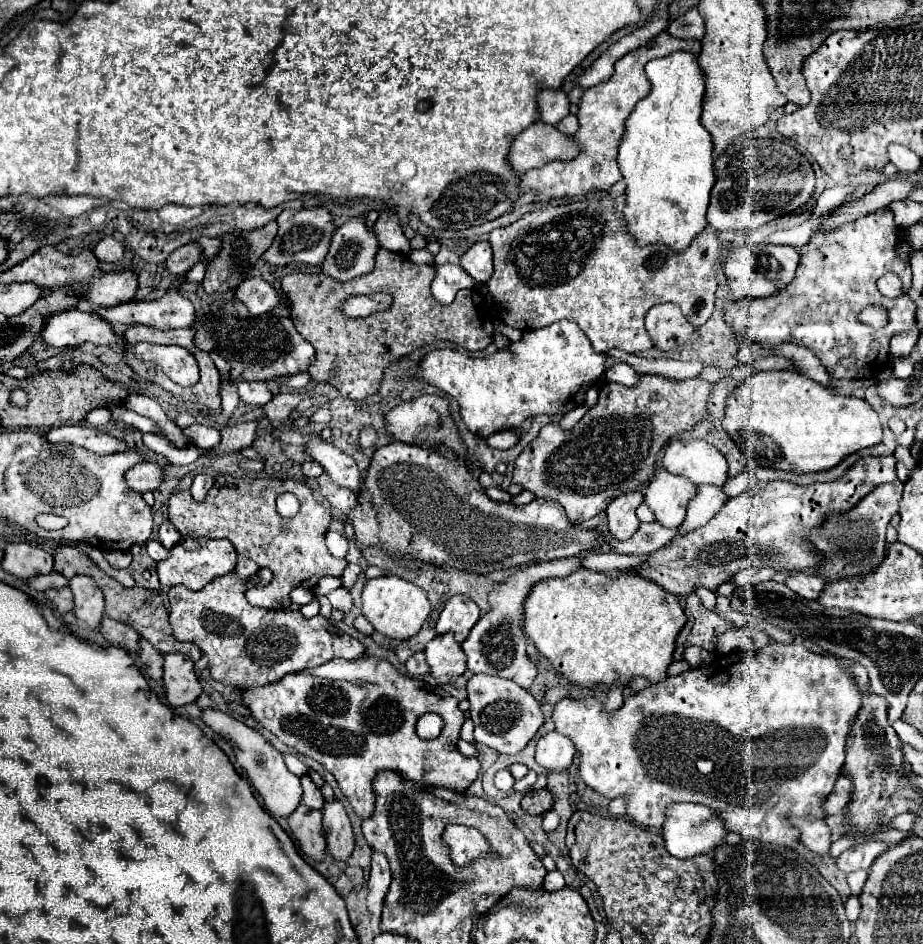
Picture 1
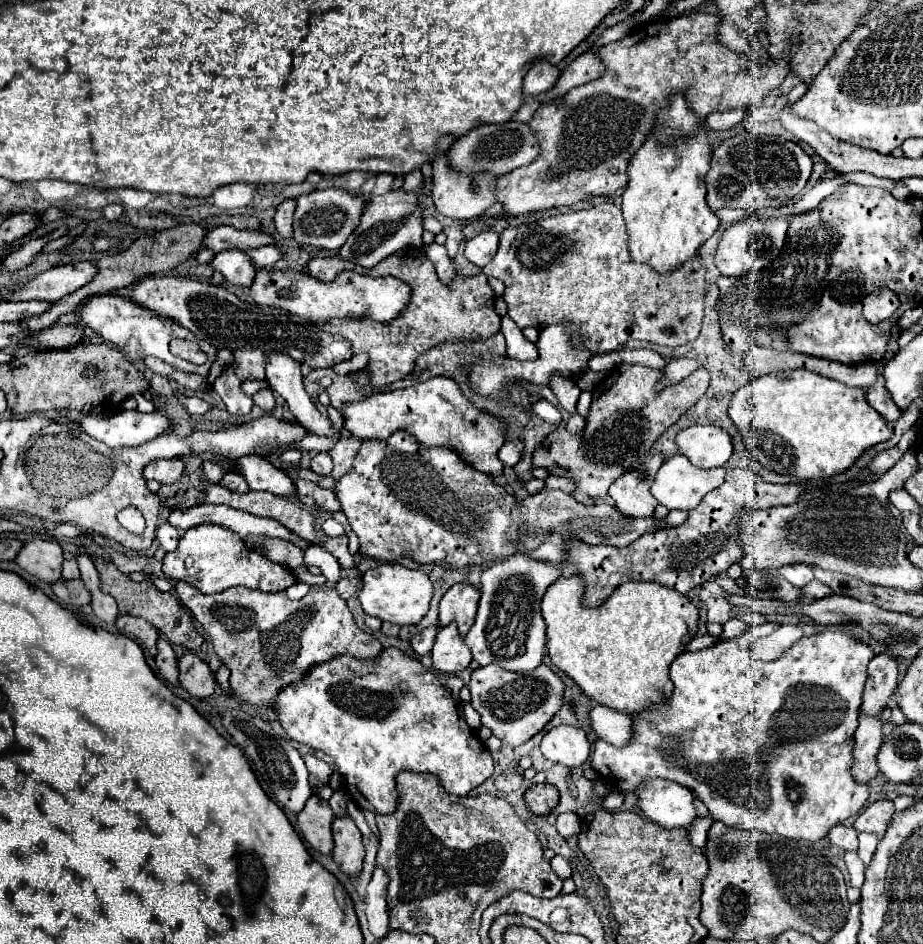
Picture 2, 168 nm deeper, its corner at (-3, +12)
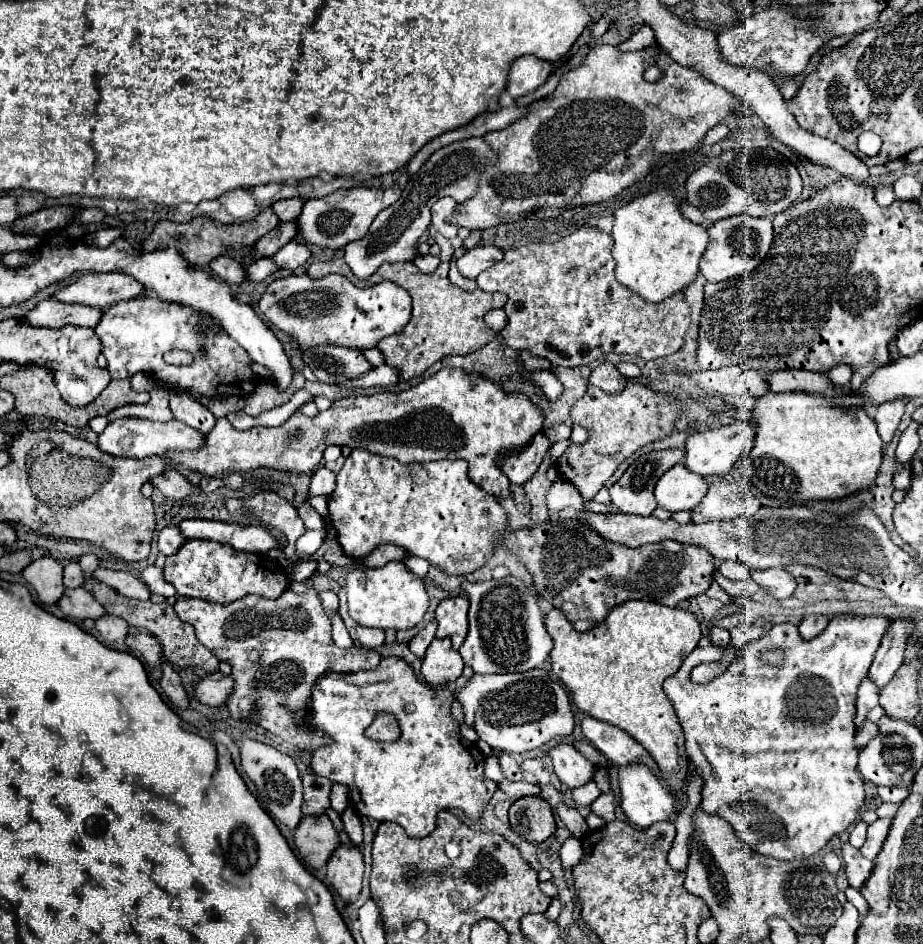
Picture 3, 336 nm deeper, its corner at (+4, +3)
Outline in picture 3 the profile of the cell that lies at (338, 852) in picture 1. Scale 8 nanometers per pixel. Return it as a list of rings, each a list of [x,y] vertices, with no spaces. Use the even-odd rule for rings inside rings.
[[[340,845],[328,859],[328,881],[344,901],[356,901],[362,889],[364,859],[356,845]]]

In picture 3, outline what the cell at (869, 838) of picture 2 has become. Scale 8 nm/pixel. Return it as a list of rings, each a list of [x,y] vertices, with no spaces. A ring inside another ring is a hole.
[[[858,821],[850,831],[850,845],[860,849],[864,845],[864,841],[866,841],[866,823]]]

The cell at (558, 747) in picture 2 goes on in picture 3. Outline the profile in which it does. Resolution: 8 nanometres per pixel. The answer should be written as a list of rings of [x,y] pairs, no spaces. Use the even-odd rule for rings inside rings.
[[[572,743],[554,745],[548,751],[548,757],[552,759],[554,773],[558,775],[558,779],[570,789],[580,787],[582,783],[592,779],[594,765]]]

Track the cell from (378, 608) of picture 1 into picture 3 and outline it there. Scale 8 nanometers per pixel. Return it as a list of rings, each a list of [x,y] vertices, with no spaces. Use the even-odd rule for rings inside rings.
[[[392,561],[376,569],[358,567],[350,571],[346,577],[346,591],[350,617],[362,627],[394,629],[394,631],[412,629],[422,621],[428,609],[428,593],[424,589],[424,581],[412,575],[400,561]]]

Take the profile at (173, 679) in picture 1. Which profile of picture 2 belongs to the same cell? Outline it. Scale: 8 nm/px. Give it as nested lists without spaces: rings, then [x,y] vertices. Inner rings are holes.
[[[185,654],[179,660],[179,678],[181,678],[181,686],[191,696],[197,696],[197,698],[211,696],[217,686],[215,674],[211,672],[209,664],[197,658],[195,654]]]

